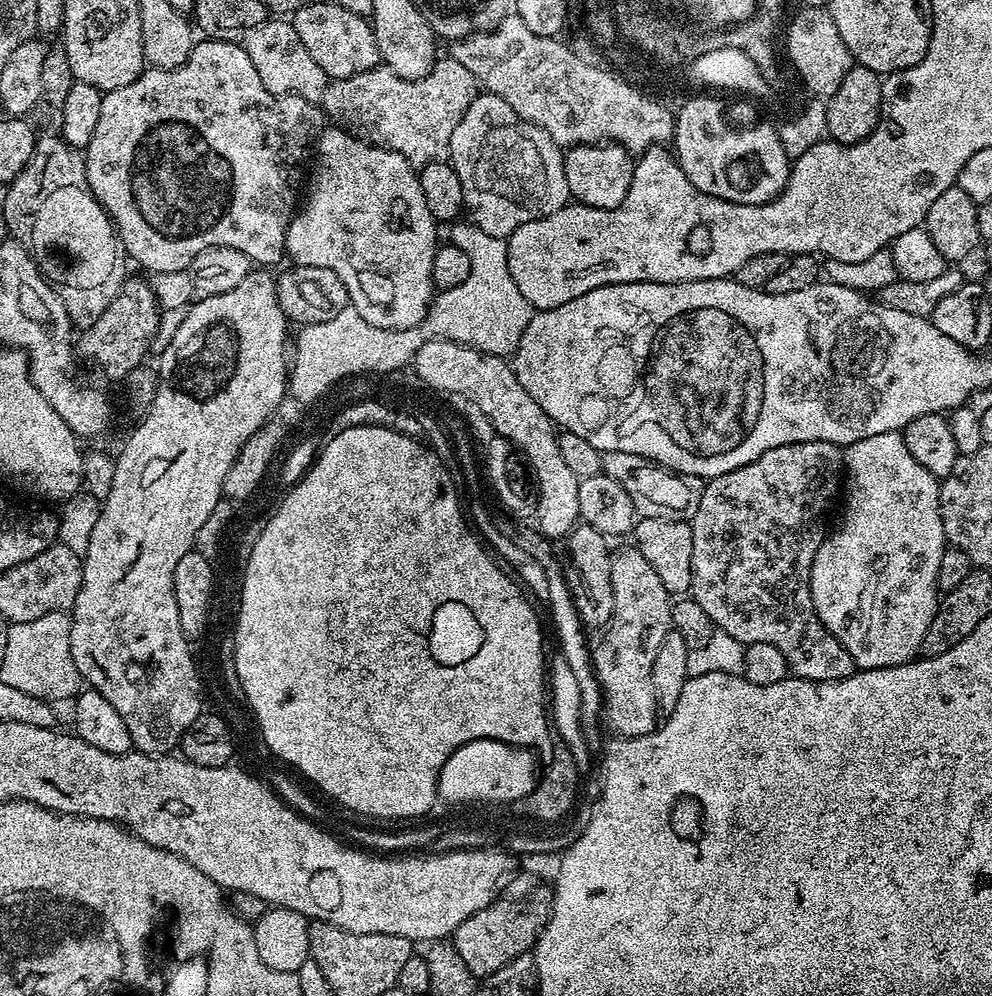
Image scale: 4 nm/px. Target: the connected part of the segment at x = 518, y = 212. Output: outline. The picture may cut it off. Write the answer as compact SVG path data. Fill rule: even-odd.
M478 94L474 102L462 114L462 122L454 126L448 147L450 163L462 182L464 207L471 223L478 225L486 234L507 238L518 226L534 222L562 210L570 197L564 173L564 157L561 145L555 144L544 128L526 122L502 98L491 94Z

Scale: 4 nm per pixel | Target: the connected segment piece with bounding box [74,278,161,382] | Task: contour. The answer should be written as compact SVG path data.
M132 278L125 279L120 293L106 307L105 313L92 326L79 333L80 341L77 339L74 344L75 355L79 359L81 356L90 367L97 368L100 372L108 372L110 379L124 382L132 370L145 363L144 355L149 355L160 316L161 309L157 305L155 294L152 293L149 283L132 280Z

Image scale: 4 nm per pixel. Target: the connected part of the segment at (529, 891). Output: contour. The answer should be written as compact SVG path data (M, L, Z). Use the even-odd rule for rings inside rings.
M521 871L493 904L478 910L478 914L466 918L466 922L456 928L450 943L458 950L458 954L462 954L462 962L470 966L477 978L492 976L499 968L506 967L515 956L523 952L531 953L535 949L540 931L548 922L553 899L554 888L549 881L547 884L534 873Z

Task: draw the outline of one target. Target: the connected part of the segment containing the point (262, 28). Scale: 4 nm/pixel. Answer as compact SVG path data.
M269 18L250 30L243 38L242 46L246 54L250 54L250 62L254 62L254 70L258 70L258 78L262 78L262 86L275 96L297 96L319 105L323 101L330 83L328 75L314 62L314 58L306 50L306 45L298 39L298 30L284 18Z

